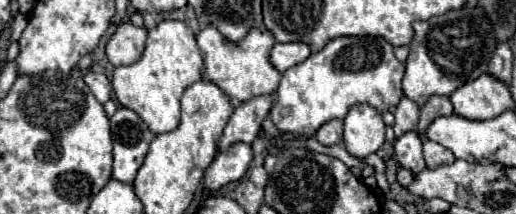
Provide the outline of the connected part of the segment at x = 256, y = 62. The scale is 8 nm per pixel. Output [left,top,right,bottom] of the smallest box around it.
[198,24,280,102]

